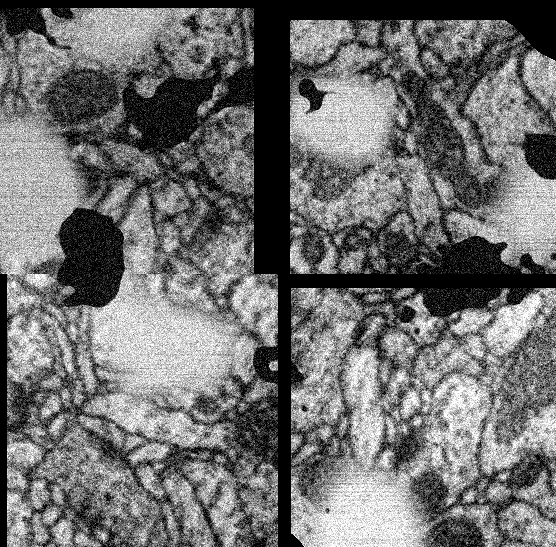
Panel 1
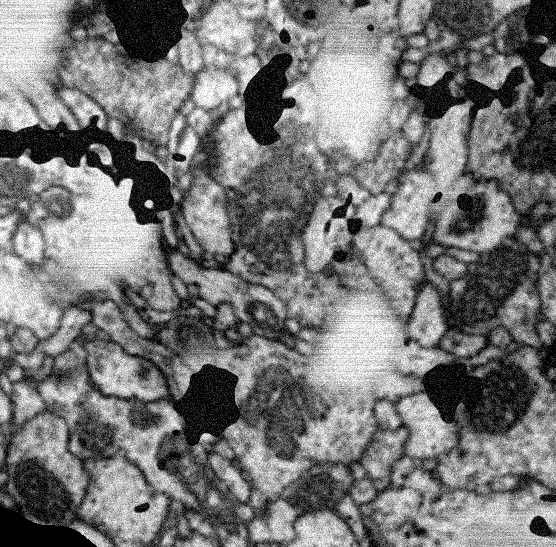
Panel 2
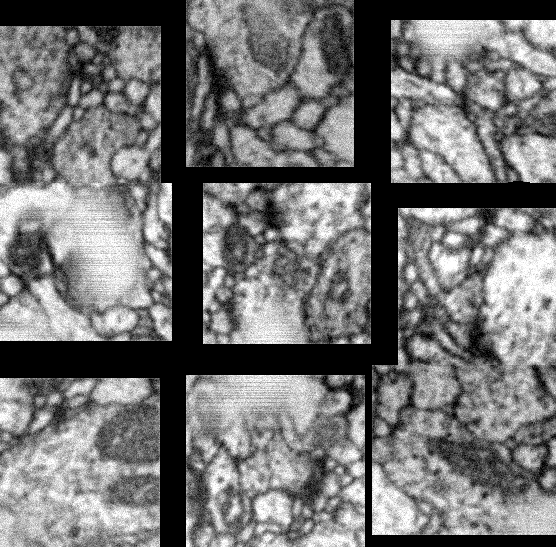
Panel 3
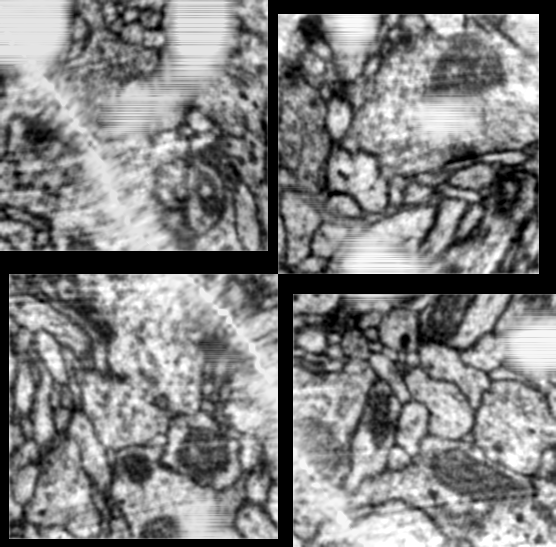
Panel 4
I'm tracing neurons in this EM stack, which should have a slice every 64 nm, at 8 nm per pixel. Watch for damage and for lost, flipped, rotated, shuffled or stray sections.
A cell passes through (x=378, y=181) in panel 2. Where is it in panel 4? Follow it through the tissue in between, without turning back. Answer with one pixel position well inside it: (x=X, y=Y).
(x=303, y=149)

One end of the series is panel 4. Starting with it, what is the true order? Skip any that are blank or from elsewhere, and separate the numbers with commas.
4, 3, 1, 2

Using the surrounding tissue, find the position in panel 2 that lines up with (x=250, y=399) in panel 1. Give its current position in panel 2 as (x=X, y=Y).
(x=17, y=214)

